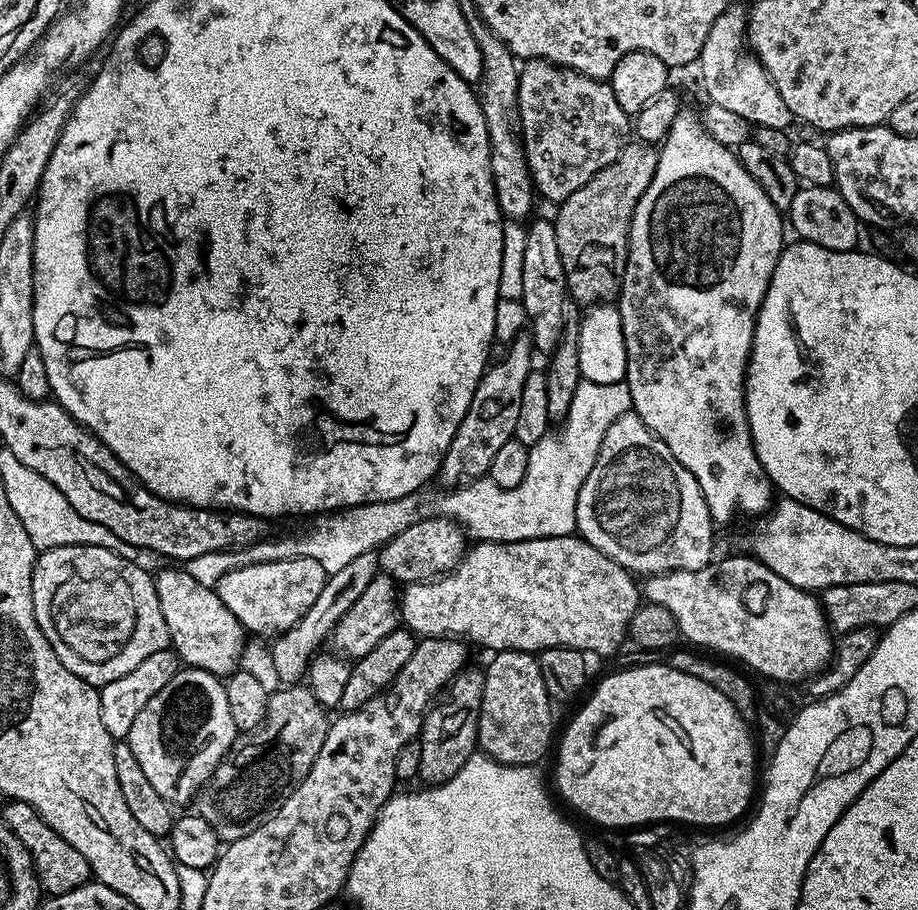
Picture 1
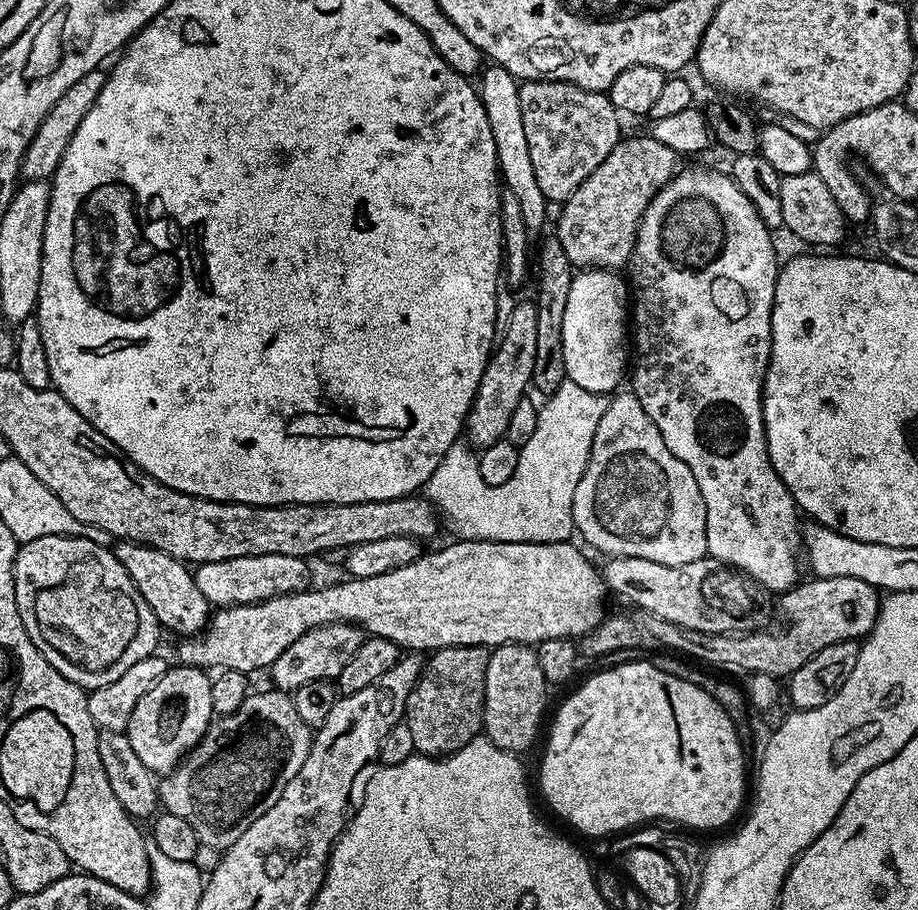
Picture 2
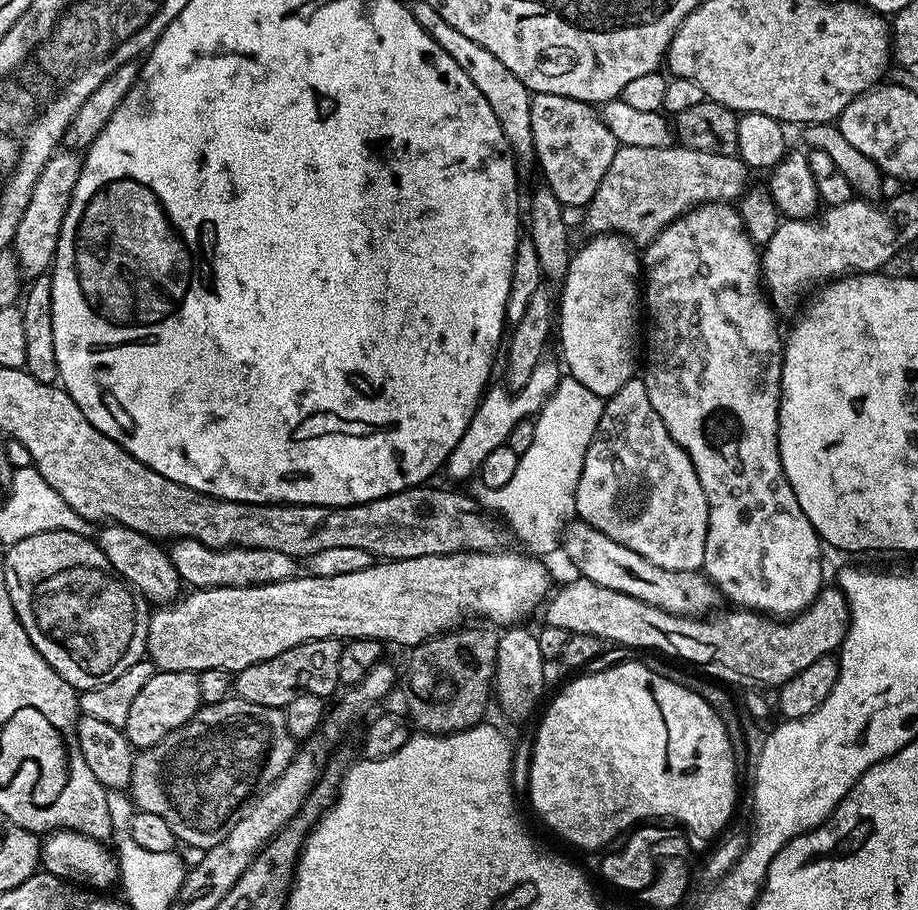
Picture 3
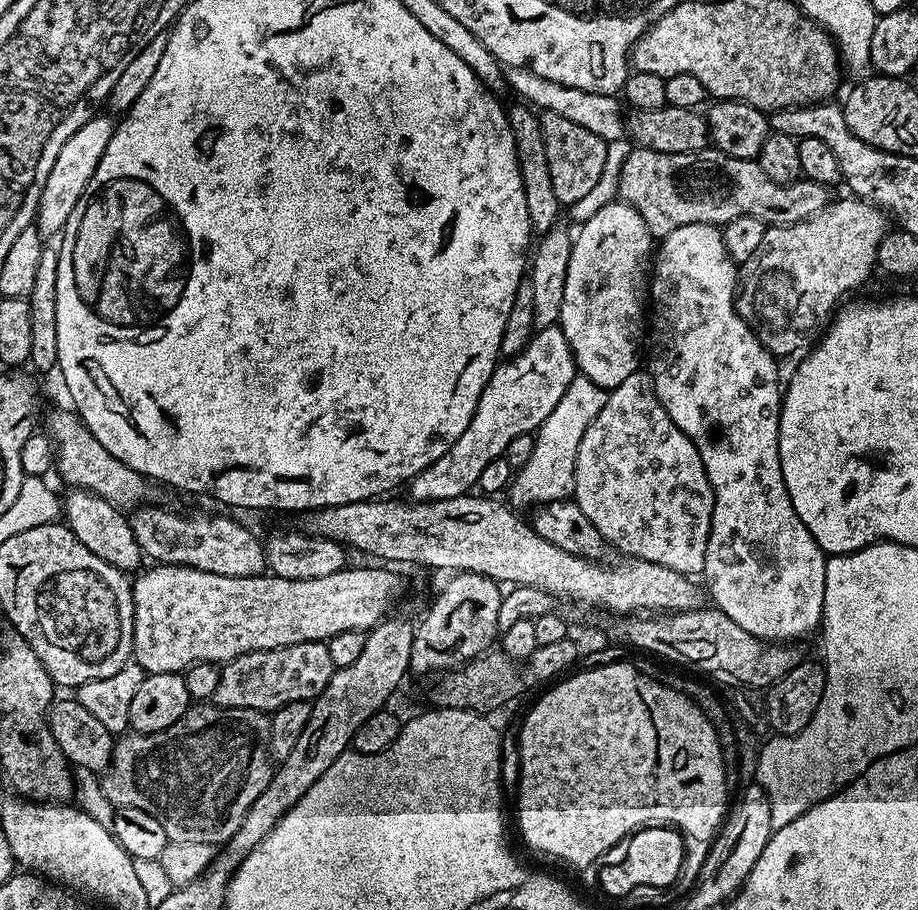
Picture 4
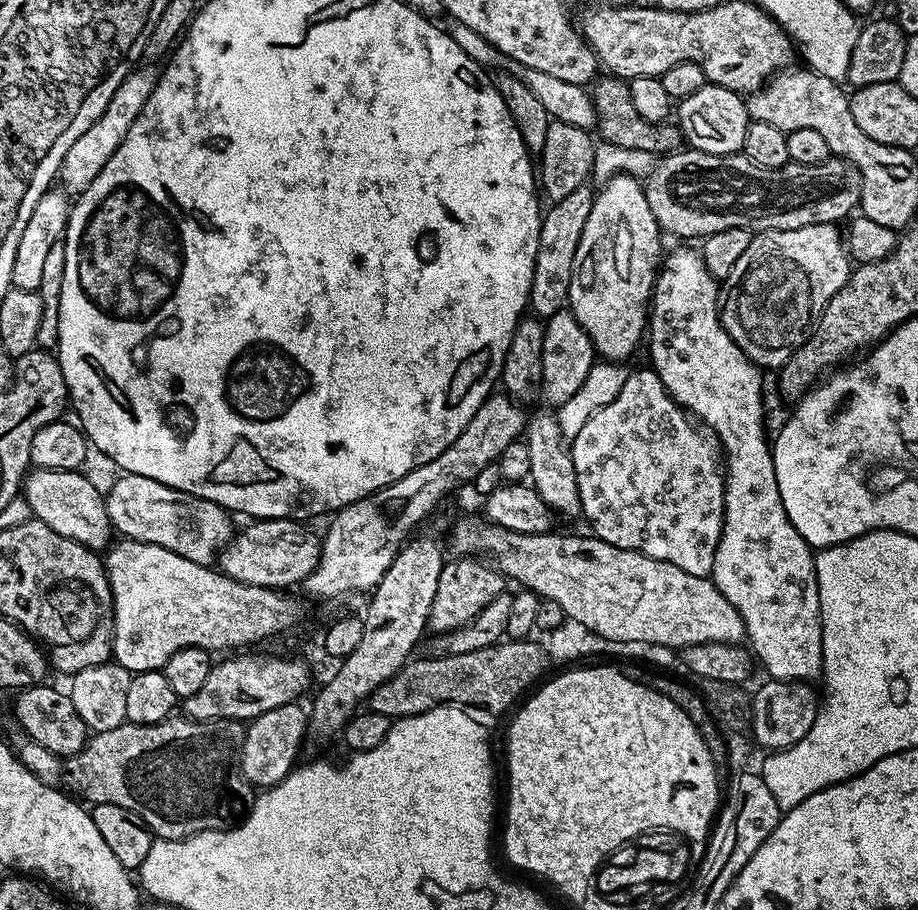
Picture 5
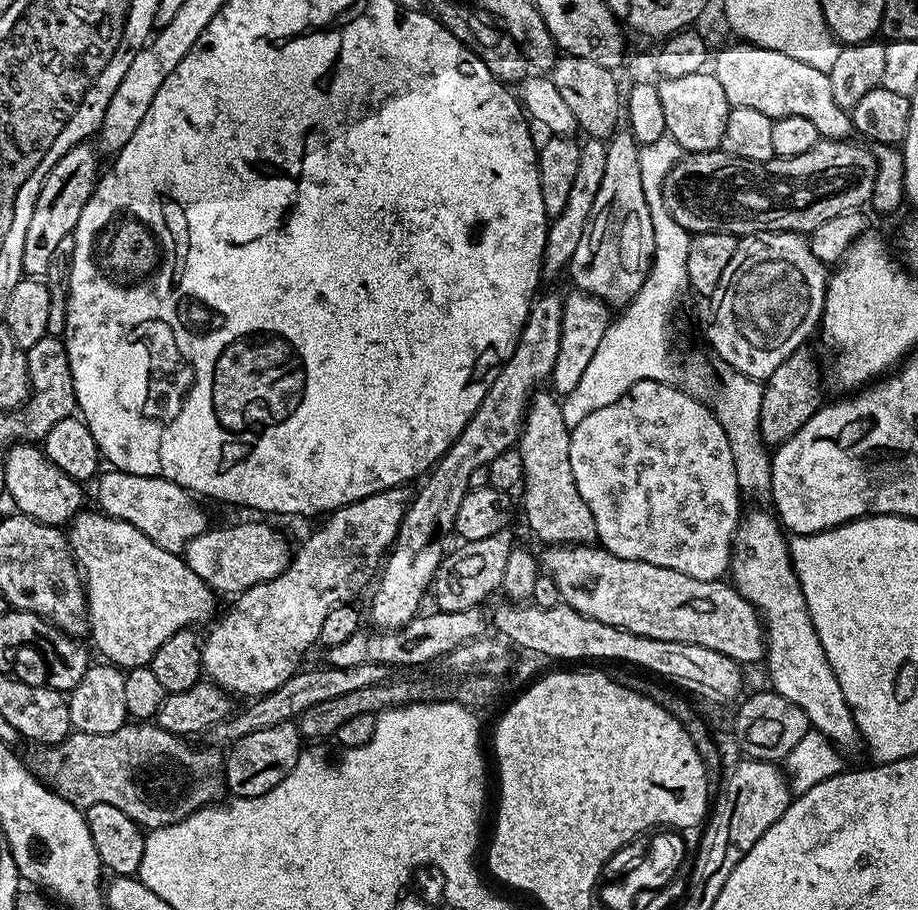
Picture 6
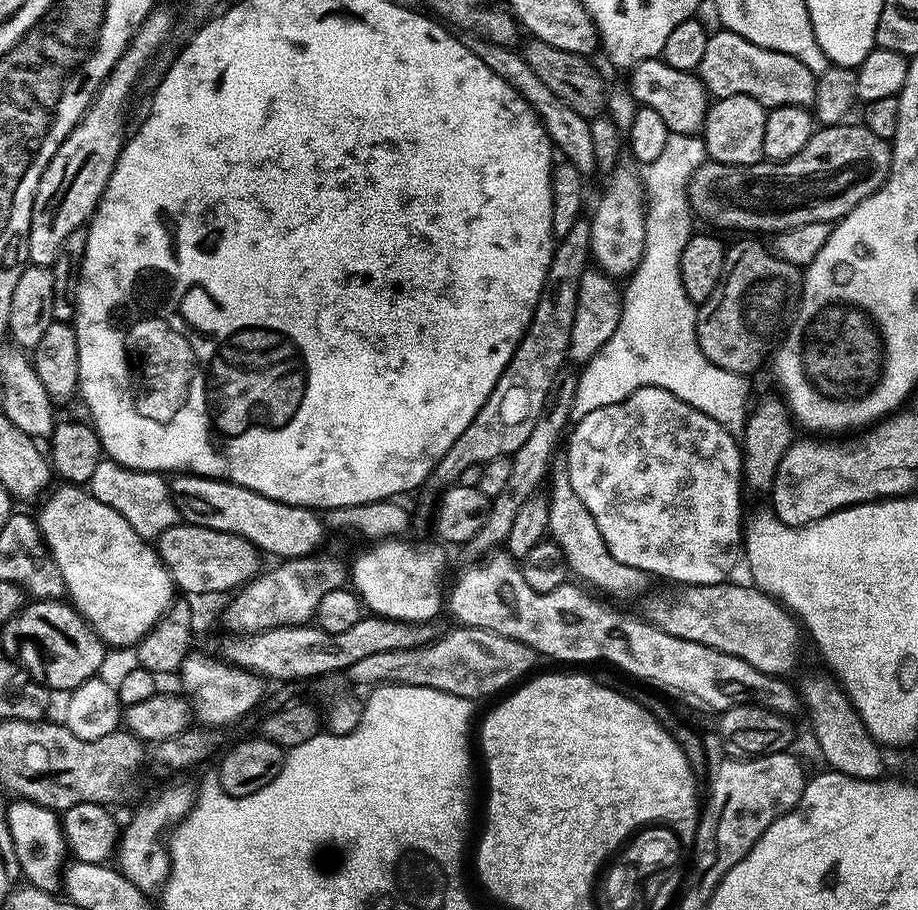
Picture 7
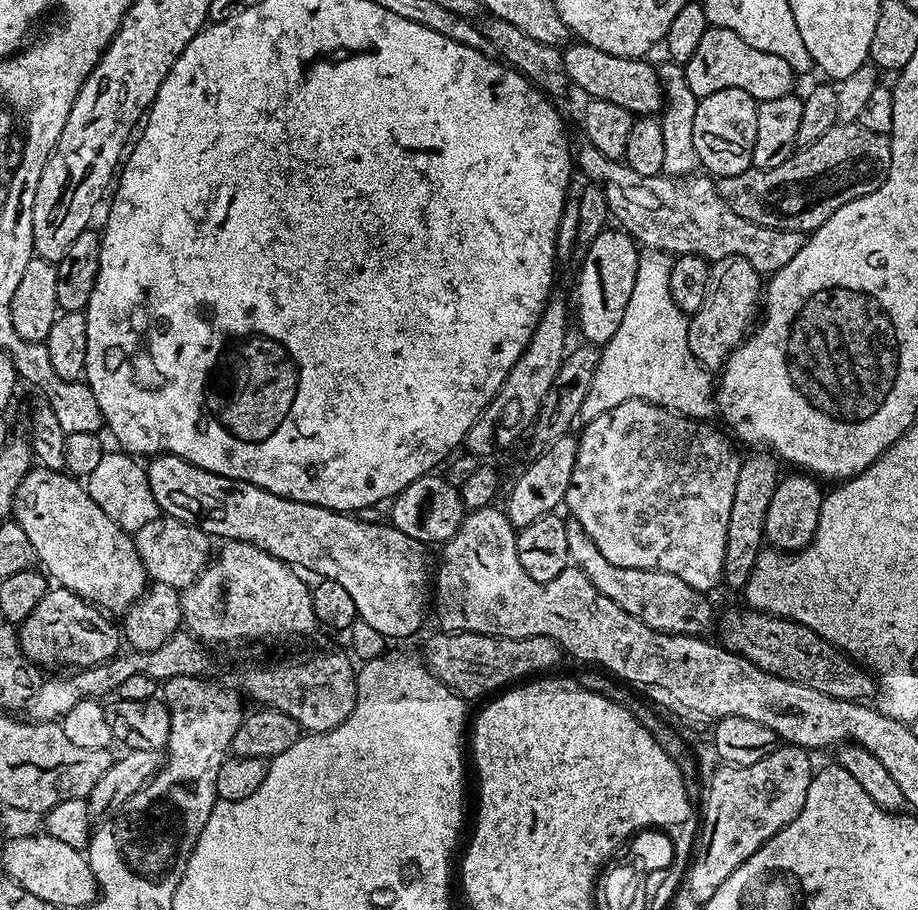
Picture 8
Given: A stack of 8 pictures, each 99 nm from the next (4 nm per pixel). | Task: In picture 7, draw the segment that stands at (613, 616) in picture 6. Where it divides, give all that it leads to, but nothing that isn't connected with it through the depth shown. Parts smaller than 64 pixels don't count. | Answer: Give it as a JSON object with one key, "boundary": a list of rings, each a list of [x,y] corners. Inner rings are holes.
{"boundary":[[[725,582],[723,584],[690,584],[687,586],[677,587],[676,592],[669,594],[665,600],[652,600],[648,604],[648,608],[652,611],[650,615],[651,623],[659,626],[662,630],[667,632],[675,632],[678,638],[686,638],[687,640],[698,640],[702,646],[710,646],[722,650],[726,654],[734,654],[740,656],[742,662],[750,662],[750,666],[754,666],[754,670],[762,670],[763,672],[771,672],[773,674],[788,674],[784,672],[792,672],[796,668],[796,663],[800,660],[800,632],[802,636],[802,628],[795,616],[791,615],[787,608],[783,607],[779,600],[773,600],[772,597],[767,596],[764,592],[759,590],[751,590],[748,592],[749,585],[732,584],[733,582]]]}

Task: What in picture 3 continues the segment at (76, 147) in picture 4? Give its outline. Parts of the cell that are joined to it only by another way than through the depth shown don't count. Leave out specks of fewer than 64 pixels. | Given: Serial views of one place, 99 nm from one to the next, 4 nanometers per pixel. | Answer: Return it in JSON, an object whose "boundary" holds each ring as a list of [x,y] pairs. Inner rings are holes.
{"boundary":[[[72,150],[57,151],[46,162],[42,174],[38,174],[38,182],[34,182],[34,190],[30,194],[30,200],[26,202],[26,210],[22,210],[22,218],[11,242],[21,273],[44,274],[51,269],[52,261],[56,258],[56,243],[60,237],[64,215],[80,177],[82,160],[79,155],[75,155],[77,153]]]}

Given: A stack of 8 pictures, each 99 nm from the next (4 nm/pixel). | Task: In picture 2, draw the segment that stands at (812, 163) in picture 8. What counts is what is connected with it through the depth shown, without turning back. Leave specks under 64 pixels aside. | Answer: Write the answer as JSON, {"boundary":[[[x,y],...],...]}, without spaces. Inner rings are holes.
{"boundary":[[[652,134],[632,136],[629,140],[628,137],[622,138],[614,146],[614,150],[610,150],[602,166],[598,166],[598,170],[594,170],[594,174],[590,174],[590,178],[582,182],[582,186],[573,196],[563,201],[561,208],[564,209],[560,212],[558,239],[572,265],[604,270],[609,266],[616,266],[612,264],[620,264],[623,260],[625,263],[629,259],[636,243],[636,229],[644,219],[644,211],[648,209],[648,203],[658,191],[658,183],[656,184],[655,178],[652,177],[652,167],[655,164],[666,163],[668,156],[670,157],[670,149],[656,140]]]}

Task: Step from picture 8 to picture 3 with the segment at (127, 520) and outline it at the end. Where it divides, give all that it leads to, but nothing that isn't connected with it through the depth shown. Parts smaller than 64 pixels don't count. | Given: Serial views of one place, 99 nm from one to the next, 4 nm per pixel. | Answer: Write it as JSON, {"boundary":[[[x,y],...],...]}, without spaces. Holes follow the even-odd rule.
{"boundary":[[[196,540],[175,541],[167,549],[174,570],[185,585],[197,588],[245,588],[255,584],[273,584],[297,575],[297,561],[279,550],[257,548],[208,548]]]}

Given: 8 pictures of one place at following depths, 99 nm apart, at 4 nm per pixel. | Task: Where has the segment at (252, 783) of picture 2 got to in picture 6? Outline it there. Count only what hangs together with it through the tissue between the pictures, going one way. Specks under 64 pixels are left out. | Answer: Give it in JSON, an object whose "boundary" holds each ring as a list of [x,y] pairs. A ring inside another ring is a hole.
{"boundary":[[[126,722],[118,730],[114,730],[114,734],[86,734],[85,732],[73,731],[60,744],[51,746],[40,746],[35,749],[32,760],[30,759],[30,767],[33,774],[38,777],[44,784],[49,785],[52,791],[57,792],[66,802],[70,802],[74,807],[87,810],[95,804],[109,804],[110,806],[118,806],[118,810],[122,810],[122,814],[126,814],[135,824],[140,825],[141,829],[151,830],[153,828],[161,828],[167,824],[174,822],[182,822],[190,814],[194,814],[199,808],[209,807],[213,803],[212,796],[216,796],[221,791],[225,791],[224,783],[224,761],[221,749],[216,746],[203,746],[199,748],[196,742],[191,739],[175,736],[166,730],[159,728],[155,722]]]}

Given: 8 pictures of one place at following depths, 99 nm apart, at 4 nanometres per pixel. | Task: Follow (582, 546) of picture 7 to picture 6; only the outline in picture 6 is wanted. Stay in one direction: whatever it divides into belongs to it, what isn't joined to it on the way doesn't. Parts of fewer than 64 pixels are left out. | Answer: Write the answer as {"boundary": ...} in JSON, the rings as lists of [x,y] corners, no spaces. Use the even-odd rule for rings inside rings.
{"boundary":[[[548,392],[532,393],[528,413],[524,415],[524,431],[518,441],[524,463],[524,516],[529,530],[545,540],[545,545],[591,545],[596,540],[594,514],[590,514],[590,506],[586,506],[582,494],[578,494],[578,482],[574,482],[574,470],[570,466],[572,429],[562,418],[561,401]]]}

